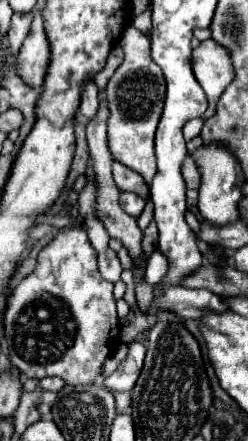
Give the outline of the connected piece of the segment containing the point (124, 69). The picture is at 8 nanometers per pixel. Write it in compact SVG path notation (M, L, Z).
M128 26L120 36L124 62L108 80L106 94L110 102L108 118L108 148L120 164L136 170L150 184L156 176L154 139L156 126L164 106L164 76L150 58L150 38Z

